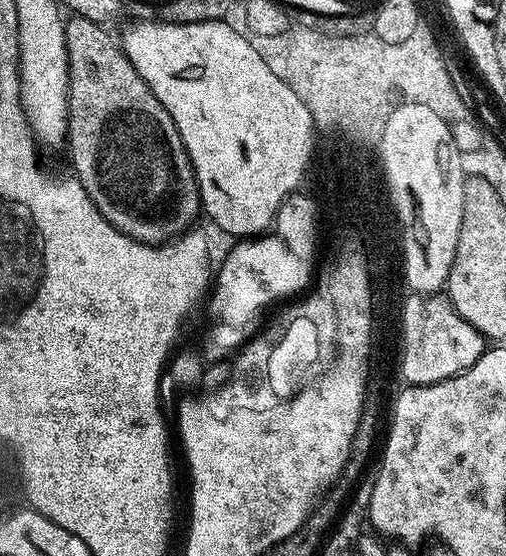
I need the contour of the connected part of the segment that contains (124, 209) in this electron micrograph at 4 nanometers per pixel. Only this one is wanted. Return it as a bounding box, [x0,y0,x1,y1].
[66,18,201,246]

